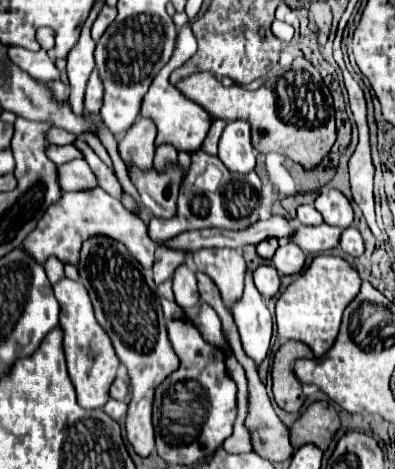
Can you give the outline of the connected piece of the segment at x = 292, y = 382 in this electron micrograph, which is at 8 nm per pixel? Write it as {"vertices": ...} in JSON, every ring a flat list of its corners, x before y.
{"vertices":[[287,341,275,353,273,367,271,367,275,403,289,413,299,411,303,407,303,399,305,399,303,391,301,391,301,383,293,373,293,363,301,357,313,359,311,349,299,341]]}

